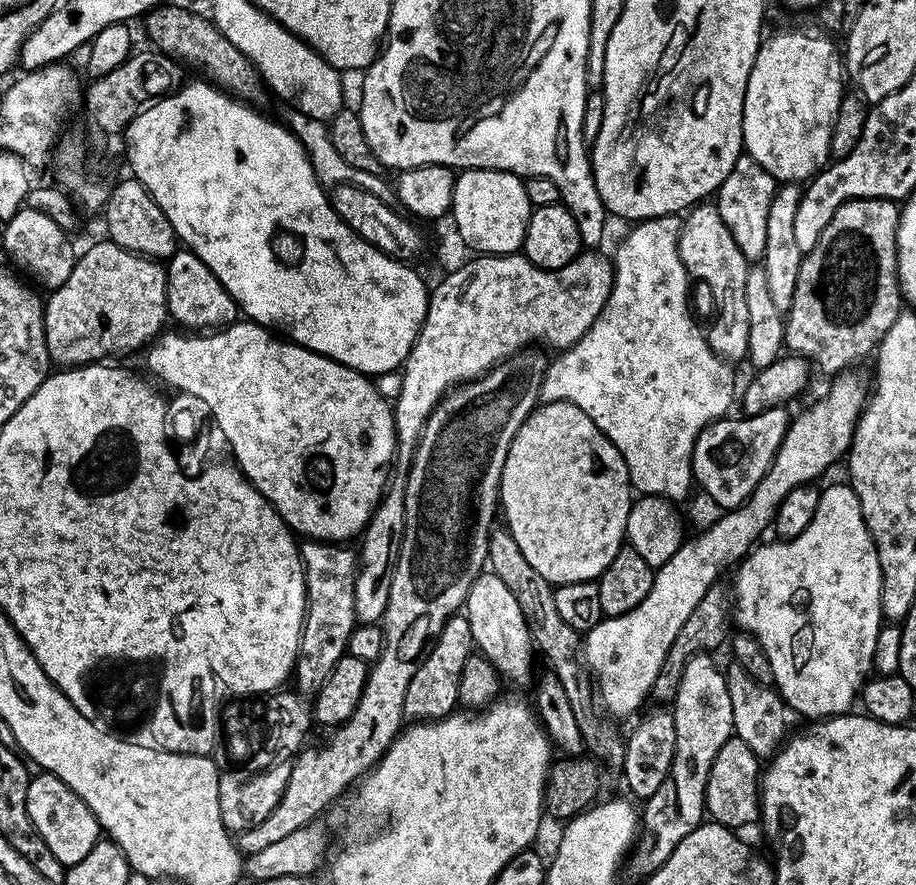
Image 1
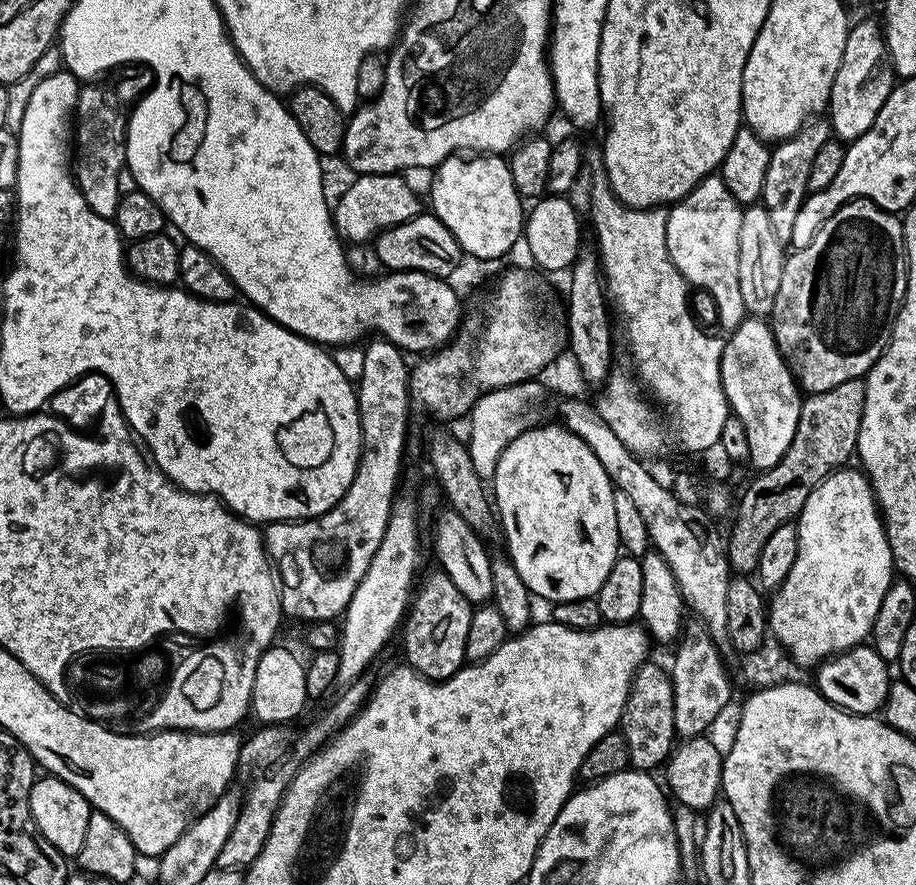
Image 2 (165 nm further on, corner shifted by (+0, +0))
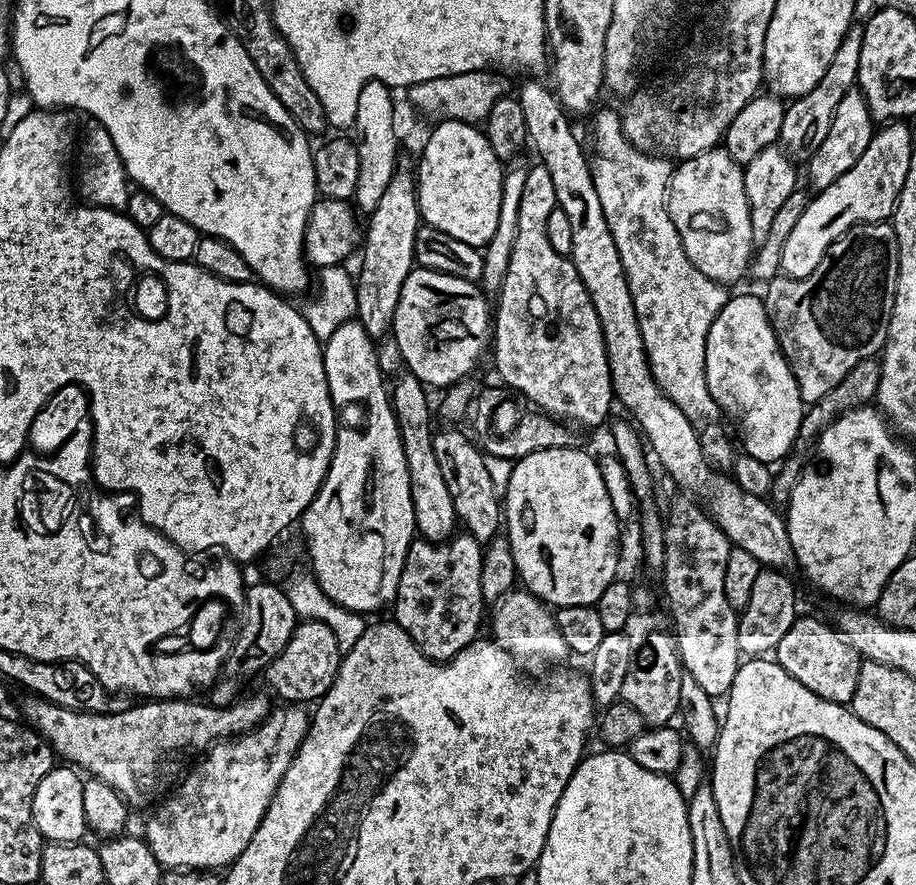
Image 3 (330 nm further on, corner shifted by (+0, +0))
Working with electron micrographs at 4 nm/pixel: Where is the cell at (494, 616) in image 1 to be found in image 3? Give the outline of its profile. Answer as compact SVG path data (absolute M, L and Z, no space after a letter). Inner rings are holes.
M407 370L395 377L390 384L392 412L396 416L396 425L404 443L406 466L410 474L410 498L414 502L416 530L423 539L439 542L447 540L457 531L458 521L449 487L442 478L441 467L438 466L437 455L434 454L434 408L433 405L432 408L428 405L428 396L424 392L427 392L426 385Z

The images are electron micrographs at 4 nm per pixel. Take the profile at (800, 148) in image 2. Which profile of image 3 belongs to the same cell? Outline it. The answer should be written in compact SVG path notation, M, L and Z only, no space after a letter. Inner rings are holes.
M853 26L842 38L842 46L838 46L830 66L826 66L826 74L822 74L822 82L810 90L810 94L795 97L785 107L782 118L782 130L779 143L793 161L806 162L826 142L826 134L830 134L830 122L834 122L834 110L838 110L838 102L856 84L858 74L858 58L862 55L863 27Z

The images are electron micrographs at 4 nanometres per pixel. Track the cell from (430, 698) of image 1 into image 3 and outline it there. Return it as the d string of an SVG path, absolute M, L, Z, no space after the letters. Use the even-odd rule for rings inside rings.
M453 534L447 540L439 542L423 538L413 539L398 582L394 601L394 609L396 608L394 620L402 626L402 630L406 630L406 634L410 634L410 638L422 655L441 662L450 660L467 644L477 639L479 632L476 631L480 628L480 615L483 612L485 615L486 612L480 581L483 557L482 545L469 534Z

